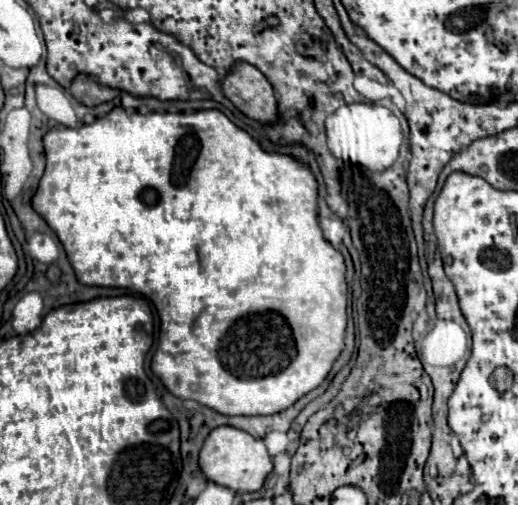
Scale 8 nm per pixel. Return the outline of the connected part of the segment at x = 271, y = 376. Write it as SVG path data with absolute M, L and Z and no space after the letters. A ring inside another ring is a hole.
M114 107L104 117L78 129L56 127L44 139L46 169L40 185L32 197L34 211L56 231L66 255L72 263L76 279L82 285L124 287L150 299L160 315L160 341L152 357L150 369L164 387L178 399L192 399L222 415L274 415L294 405L308 391L316 389L330 373L334 361L344 349L346 333L346 265L340 251L336 251L324 237L318 225L318 183L310 167L290 155L264 151L250 133L236 127L222 111L204 109L196 113L128 113ZM184 339L192 345L180 345Z

